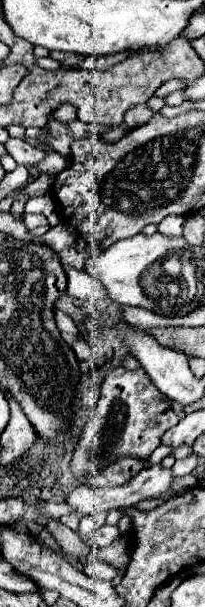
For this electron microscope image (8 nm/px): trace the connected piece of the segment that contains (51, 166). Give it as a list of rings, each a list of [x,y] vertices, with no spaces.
[[[47,152],[47,160],[43,164],[39,164],[37,168],[39,168],[39,172],[45,172],[45,174],[55,176],[55,174],[63,172],[69,166],[69,162],[71,162],[69,156],[61,156],[57,152]]]

